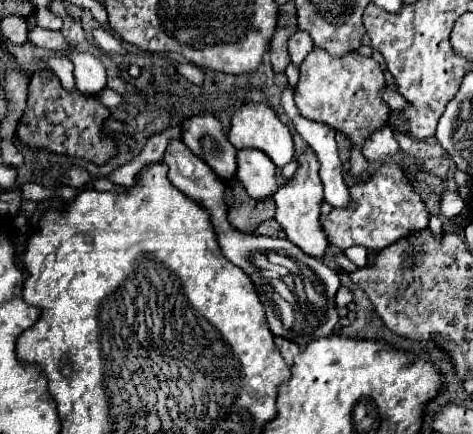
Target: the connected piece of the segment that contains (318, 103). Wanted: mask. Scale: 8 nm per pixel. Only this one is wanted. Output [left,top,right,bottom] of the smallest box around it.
[294,47,388,175]

